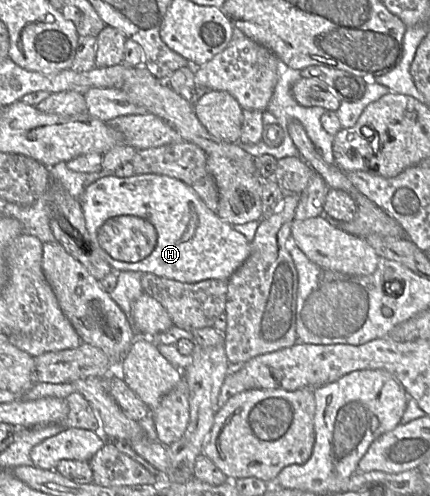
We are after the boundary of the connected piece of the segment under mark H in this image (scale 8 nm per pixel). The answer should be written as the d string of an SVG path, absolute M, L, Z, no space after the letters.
M151 173L131 177L107 175L88 185L79 201L91 245L113 271L153 273L184 283L228 280L250 254L251 243L246 237L209 209L193 188L173 177Z

